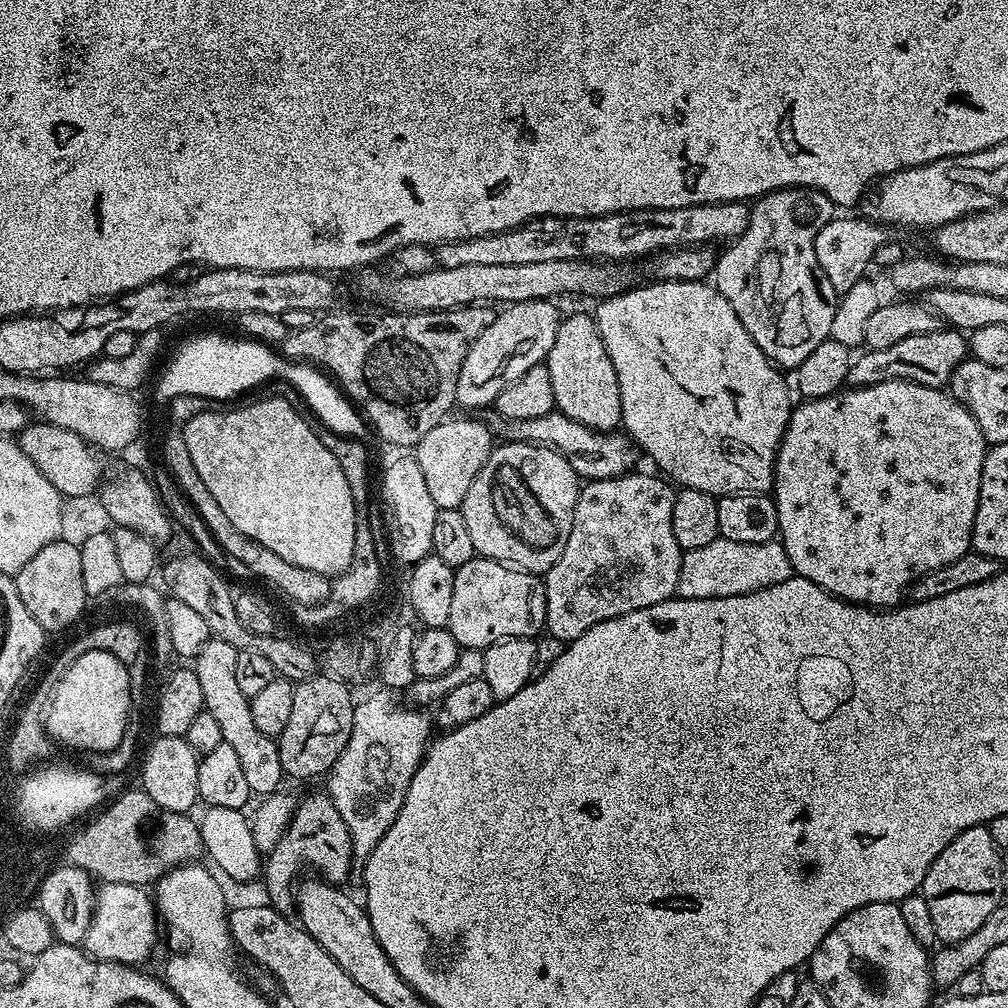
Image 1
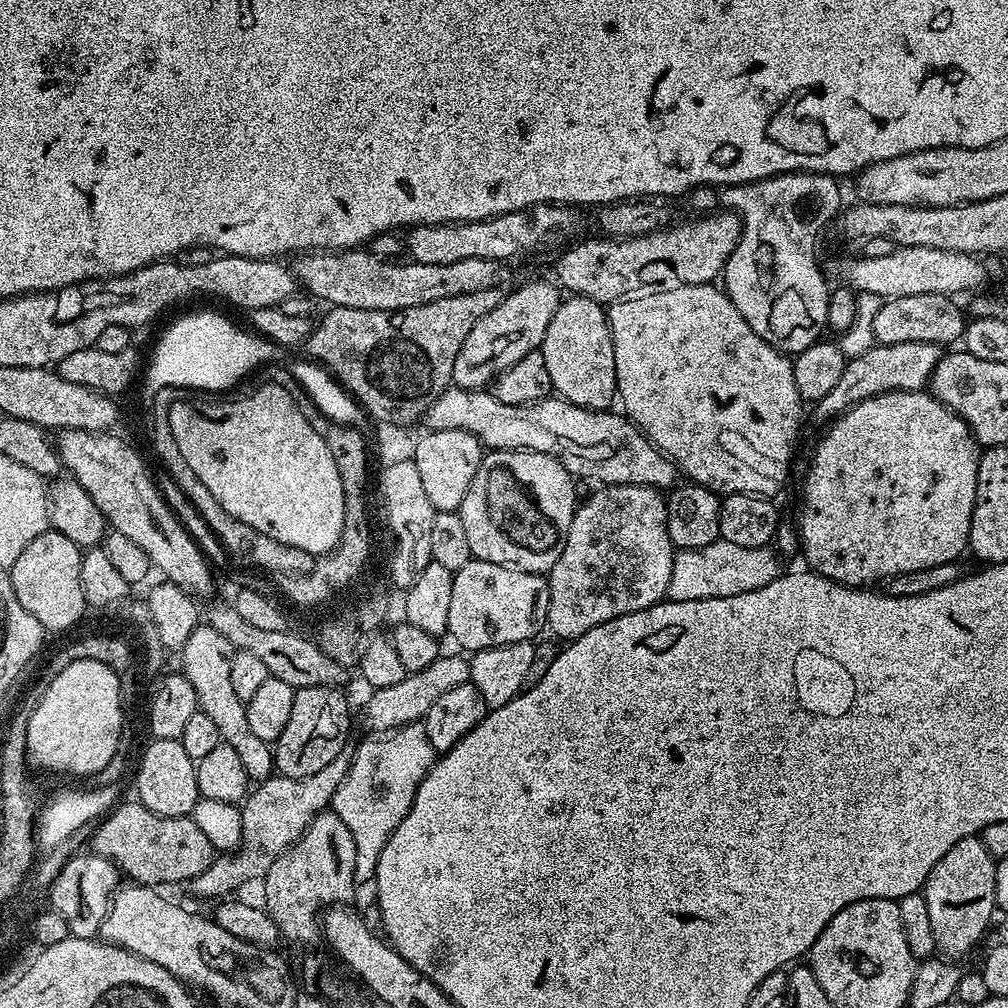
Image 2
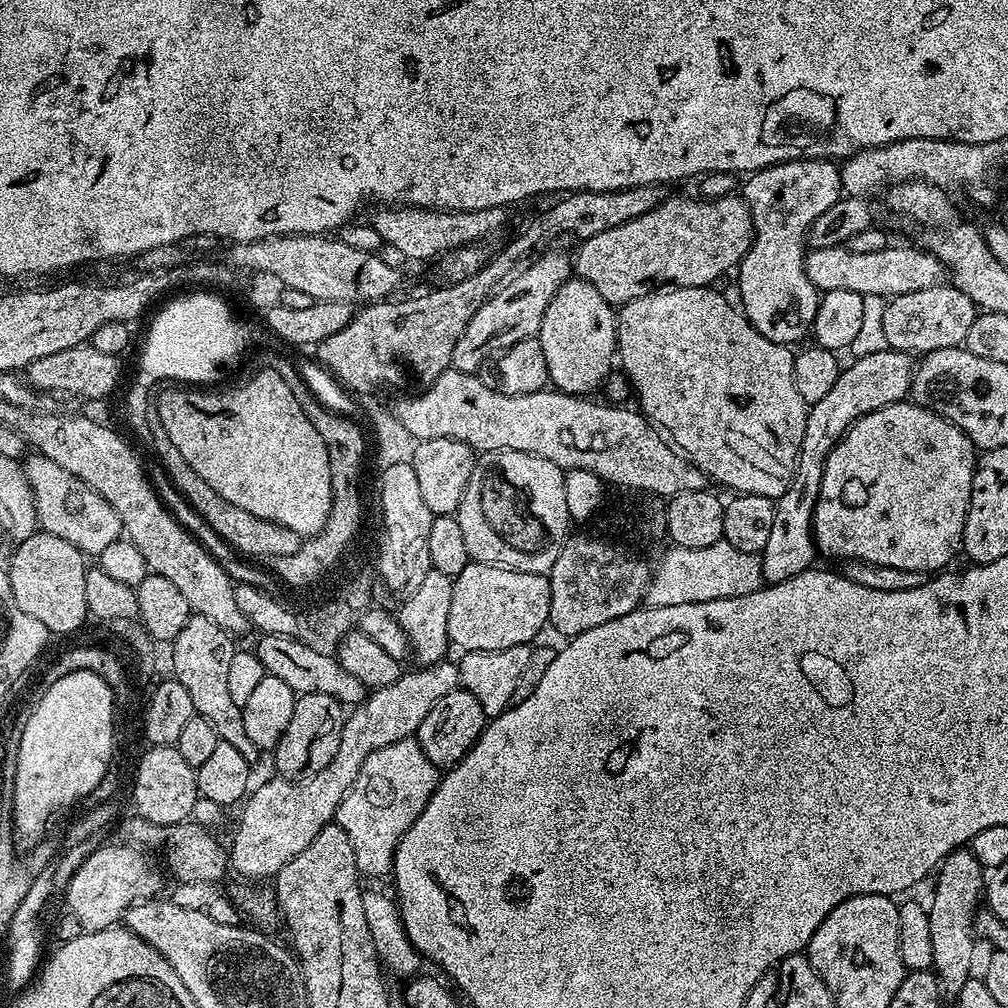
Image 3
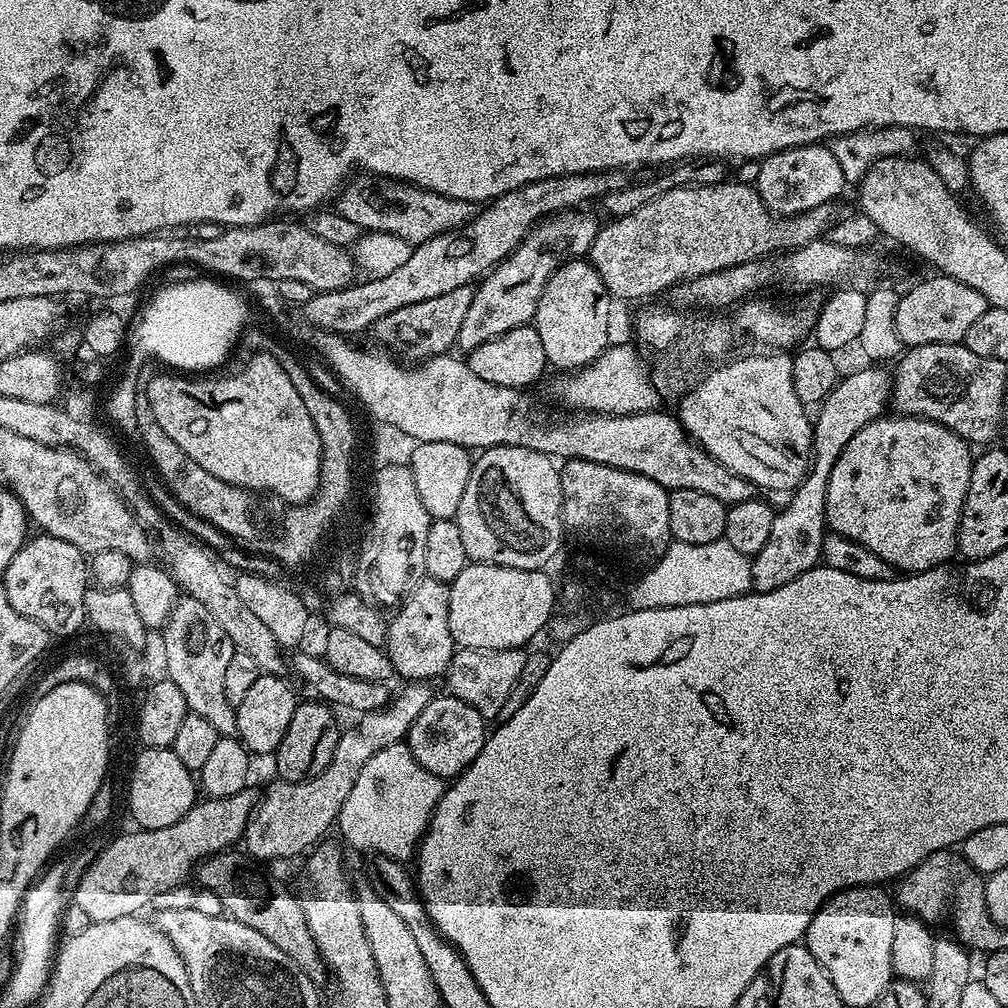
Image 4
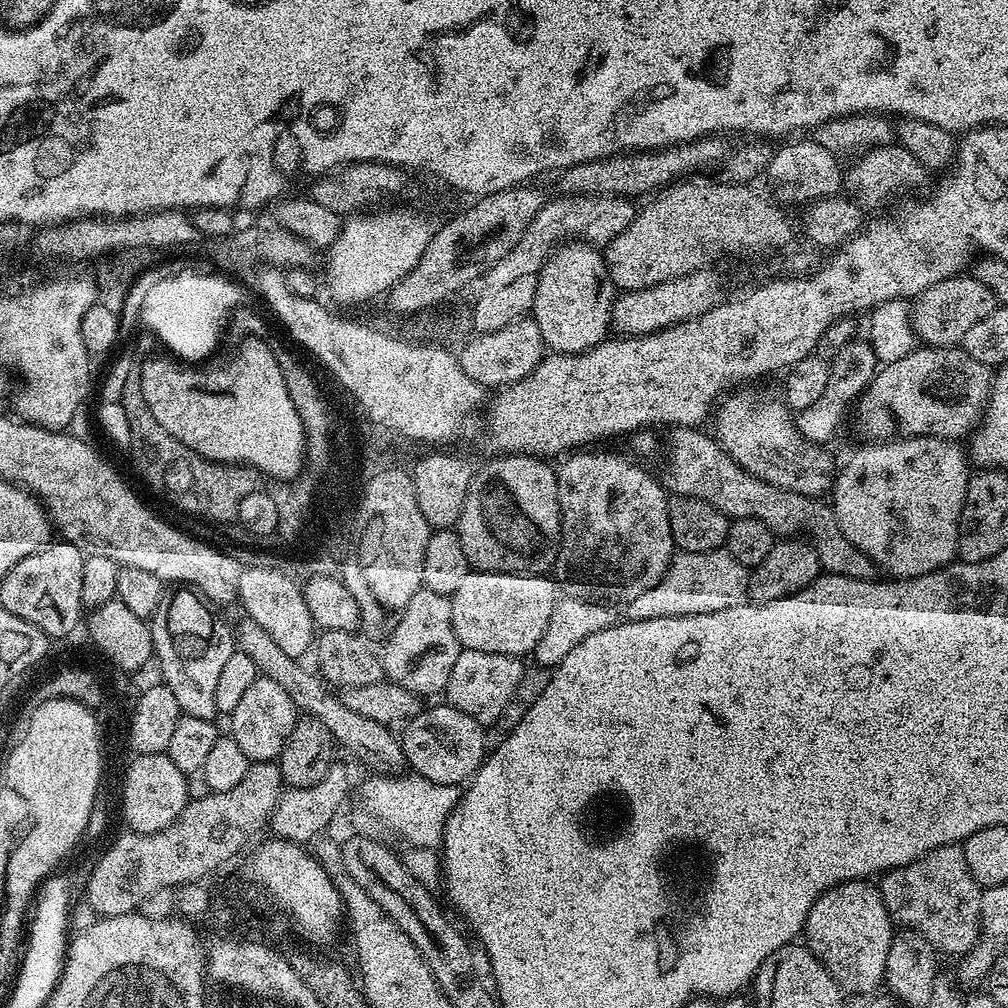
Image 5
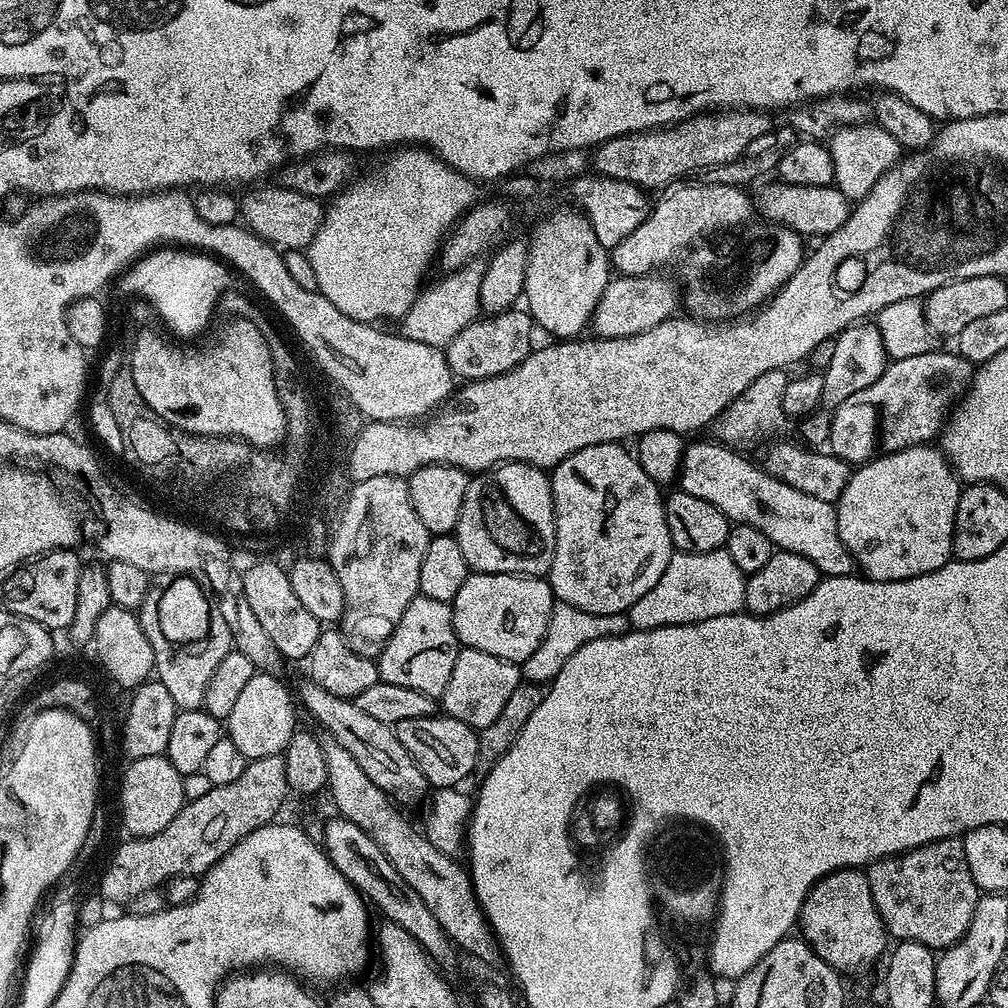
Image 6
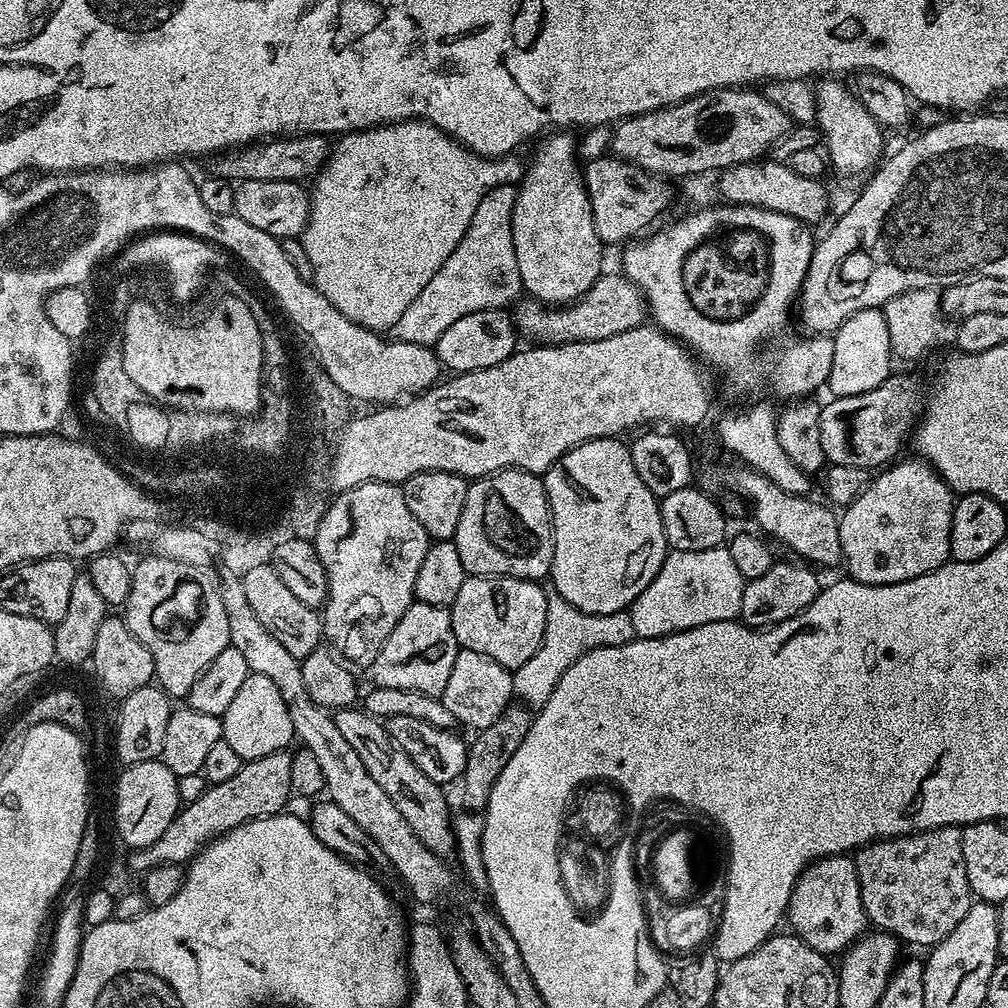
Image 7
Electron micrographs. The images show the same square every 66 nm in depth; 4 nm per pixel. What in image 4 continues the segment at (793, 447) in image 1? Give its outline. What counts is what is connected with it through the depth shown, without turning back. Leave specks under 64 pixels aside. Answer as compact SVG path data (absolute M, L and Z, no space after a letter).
M905 414L905 416L890 416L891 415L879 420L871 420L866 427L862 430L858 430L858 434L854 434L850 438L848 445L842 450L842 454L836 460L836 465L832 467L830 478L826 481L828 493L822 497L824 519L827 527L831 529L835 535L845 536L855 544L866 546L866 550L878 554L878 558L882 558L897 573L915 574L925 572L931 568L947 565L949 561L951 561L948 559L950 559L952 555L954 557L957 555L960 519L962 518L964 503L966 502L966 490L970 486L970 474L972 473L974 452L971 452L973 449L970 447L969 441L962 439L958 434L954 434L949 428L944 428L941 424L936 424L933 420L921 420L911 414Z

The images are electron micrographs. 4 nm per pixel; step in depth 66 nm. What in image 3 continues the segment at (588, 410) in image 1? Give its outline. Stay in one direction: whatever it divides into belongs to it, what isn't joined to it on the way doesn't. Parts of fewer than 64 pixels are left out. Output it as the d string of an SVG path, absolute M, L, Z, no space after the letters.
M570 278L558 294L550 298L550 306L546 306L546 314L542 314L538 339L542 354L546 354L549 381L561 392L587 397L595 393L592 391L599 384L601 387L613 371L613 357L618 352L618 316L613 305L608 304L590 282Z

